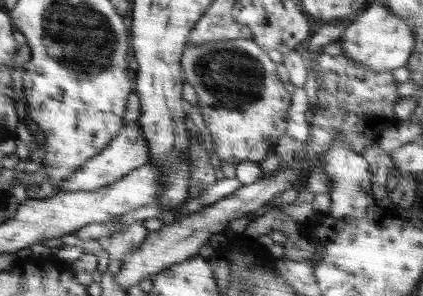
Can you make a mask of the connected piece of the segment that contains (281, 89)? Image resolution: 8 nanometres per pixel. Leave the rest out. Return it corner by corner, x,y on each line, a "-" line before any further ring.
251,39
207,42
197,46
187,43
182,55
182,72
197,93
198,107
219,160
236,166
243,161
264,160
287,132
287,109
292,97
277,74
275,62

